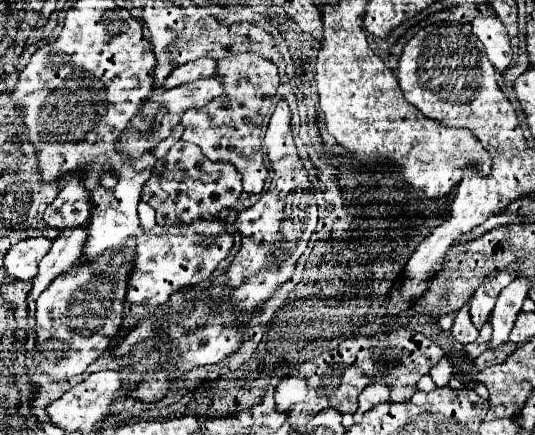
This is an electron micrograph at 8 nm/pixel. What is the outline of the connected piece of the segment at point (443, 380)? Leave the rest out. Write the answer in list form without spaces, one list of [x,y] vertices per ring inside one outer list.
[[[443,358],[439,362],[439,366],[435,366],[431,372],[429,372],[431,380],[439,386],[439,388],[445,388],[449,384],[449,380],[453,378],[453,364],[449,358]]]

